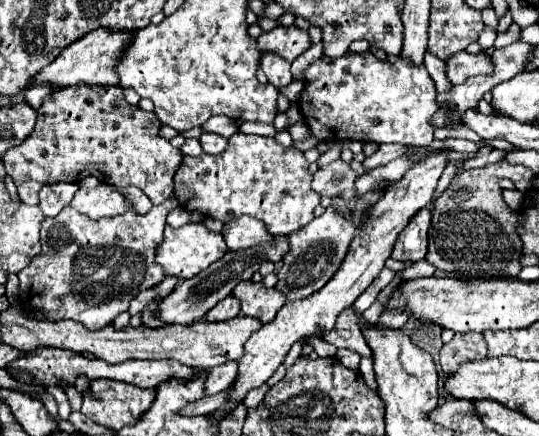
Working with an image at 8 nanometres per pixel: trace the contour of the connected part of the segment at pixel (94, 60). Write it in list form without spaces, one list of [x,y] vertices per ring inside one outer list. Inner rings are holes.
[[[94,29],[86,37],[74,41],[62,49],[62,53],[34,77],[32,85],[52,85],[52,87],[70,87],[70,85],[118,85],[118,75],[114,73],[114,65],[120,59],[124,45],[130,41],[130,33],[116,33],[108,29]]]

